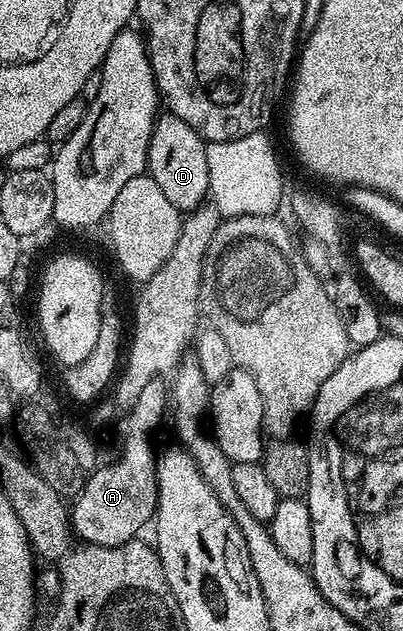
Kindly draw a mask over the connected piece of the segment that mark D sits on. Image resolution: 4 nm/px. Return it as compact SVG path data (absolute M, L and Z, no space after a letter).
M162 113L155 119L154 132L150 138L148 157L146 158L148 174L151 179L156 181L156 185L160 185L160 193L164 193L164 197L168 197L168 201L172 201L172 205L180 213L194 211L202 203L207 202L210 194L210 187L206 146L206 140L202 139L192 129L192 125L180 121L180 117L176 117L169 113Z

